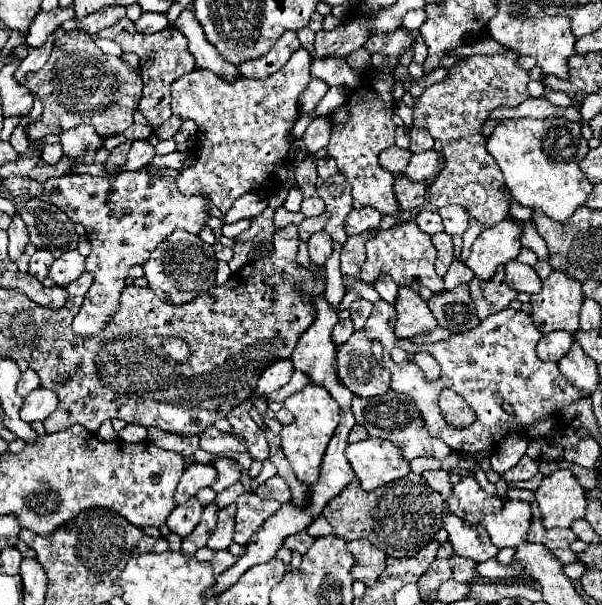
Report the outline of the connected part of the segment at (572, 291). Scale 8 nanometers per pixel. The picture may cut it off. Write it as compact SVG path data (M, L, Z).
M553 271L543 281L543 291L531 295L531 317L543 335L559 329L573 335L579 329L583 299L581 285L575 279L567 277L563 271Z

